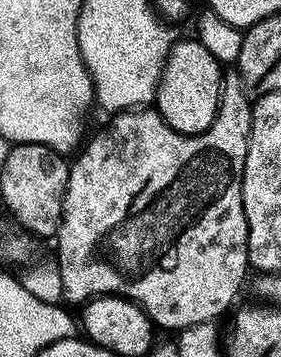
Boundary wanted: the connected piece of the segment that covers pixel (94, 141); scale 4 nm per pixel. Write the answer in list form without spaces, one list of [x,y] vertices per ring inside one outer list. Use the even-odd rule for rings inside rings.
[[[230,71],[230,73],[226,72],[224,74],[221,87],[221,104],[217,107],[217,118],[211,123],[211,127],[207,127],[201,133],[180,133],[179,131],[175,131],[163,118],[161,118],[160,113],[149,107],[142,108],[140,111],[118,112],[112,119],[114,119],[114,121],[111,122],[110,125],[103,126],[102,129],[90,139],[90,141],[88,138],[88,140],[84,142],[83,148],[76,154],[76,157],[78,156],[77,162],[74,160],[69,167],[69,178],[67,179],[65,198],[63,199],[63,207],[61,208],[61,226],[57,228],[57,236],[55,238],[55,244],[57,244],[57,261],[55,260],[55,267],[61,276],[64,300],[68,302],[70,306],[77,304],[77,306],[80,306],[86,301],[93,300],[94,297],[103,297],[106,295],[125,297],[128,301],[133,301],[136,305],[140,305],[141,308],[149,314],[149,320],[153,322],[154,326],[161,328],[162,325],[163,328],[175,329],[174,331],[182,331],[193,325],[203,324],[205,321],[216,322],[225,312],[228,314],[230,310],[234,308],[233,300],[236,299],[237,292],[240,291],[241,284],[245,281],[245,272],[250,272],[251,269],[249,263],[249,228],[247,227],[247,215],[243,211],[243,167],[247,163],[247,147],[249,146],[251,123],[253,122],[253,101],[251,100],[249,92],[245,90],[245,85],[241,81],[241,74],[236,71]]]

